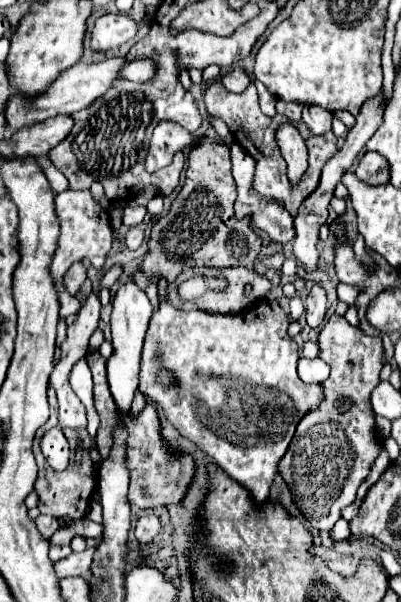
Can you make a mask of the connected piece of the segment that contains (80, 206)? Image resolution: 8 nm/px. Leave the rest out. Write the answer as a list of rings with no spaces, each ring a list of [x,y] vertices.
[[[63,191],[63,193],[55,193],[55,215],[59,221],[59,239],[57,239],[57,251],[53,255],[53,263],[49,265],[51,277],[56,285],[58,299],[60,303],[59,315],[65,319],[70,315],[75,315],[81,308],[81,303],[75,297],[70,295],[63,285],[63,277],[67,267],[71,267],[73,261],[81,261],[85,257],[89,257],[91,264],[101,270],[105,263],[105,255],[111,249],[111,241],[113,241],[113,231],[109,225],[109,215],[107,211],[95,203],[95,199],[91,197],[89,191]]]

